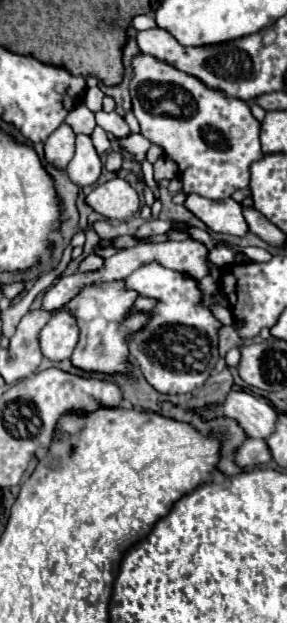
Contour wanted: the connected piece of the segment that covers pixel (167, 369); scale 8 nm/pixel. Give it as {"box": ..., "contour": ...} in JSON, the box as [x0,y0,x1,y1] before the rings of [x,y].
{"box":[124,263,222,395],"contour":[[[158,263],[144,265],[124,279],[126,289],[142,297],[150,297],[156,305],[150,309],[148,323],[128,339],[130,355],[144,373],[146,381],[160,393],[184,395],[202,387],[218,361],[218,329],[222,323],[204,305],[204,295],[196,279],[188,279],[178,271]]]}

